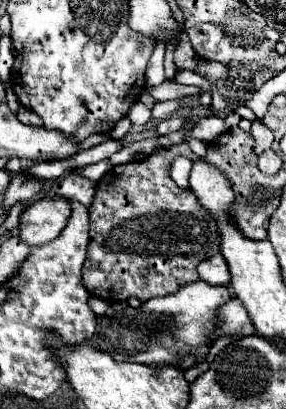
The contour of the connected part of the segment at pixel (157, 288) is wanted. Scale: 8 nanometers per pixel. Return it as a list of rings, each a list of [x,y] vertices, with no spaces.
[[[181,143],[181,145],[173,145],[169,149],[159,149],[155,151],[153,155],[149,155],[147,159],[143,161],[131,161],[131,163],[125,163],[125,165],[117,165],[113,167],[109,173],[105,173],[105,177],[101,181],[97,181],[97,187],[95,187],[95,195],[93,195],[93,203],[89,207],[89,219],[91,219],[91,231],[89,231],[89,245],[87,245],[87,259],[85,259],[85,265],[83,265],[83,283],[87,287],[87,291],[93,295],[93,297],[99,297],[103,301],[127,301],[129,297],[139,297],[141,301],[147,301],[151,297],[161,297],[161,295],[171,295],[171,293],[177,293],[183,285],[189,285],[193,281],[199,279],[197,275],[197,265],[207,259],[207,257],[213,257],[215,253],[219,253],[219,235],[217,235],[217,223],[213,221],[213,217],[199,205],[197,197],[193,195],[191,189],[179,189],[175,185],[175,181],[169,177],[169,167],[173,163],[173,159],[177,155],[185,155],[187,159],[195,161],[199,159],[191,149],[189,145]]]

